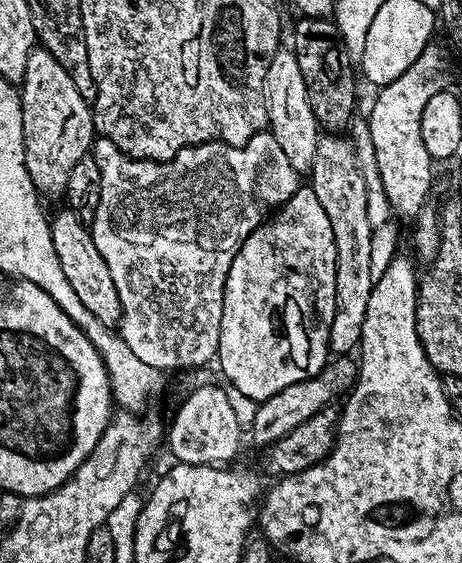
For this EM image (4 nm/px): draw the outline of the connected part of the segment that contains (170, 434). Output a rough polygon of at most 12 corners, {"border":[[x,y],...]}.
{"border":[[193,387],[166,444],[181,464],[224,466],[241,417],[223,387]]}

